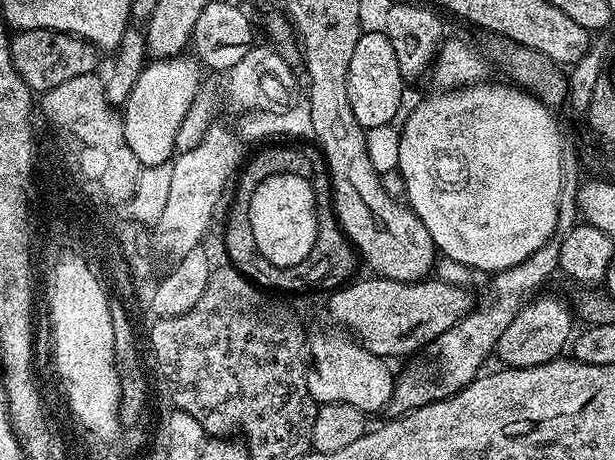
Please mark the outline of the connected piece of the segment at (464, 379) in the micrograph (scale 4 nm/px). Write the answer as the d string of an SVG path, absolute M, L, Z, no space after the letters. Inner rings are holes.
M554 236L547 240L541 248L531 252L527 260L515 264L506 270L498 270L489 282L489 299L478 305L466 318L459 320L456 326L447 328L443 336L430 342L424 352L418 353L413 362L402 374L396 375L393 384L393 398L387 410L390 415L400 416L415 408L423 408L432 402L450 398L458 394L465 386L470 386L482 373L485 361L496 351L499 336L503 336L503 328L515 320L527 299L534 295L539 286L559 270L560 237Z

